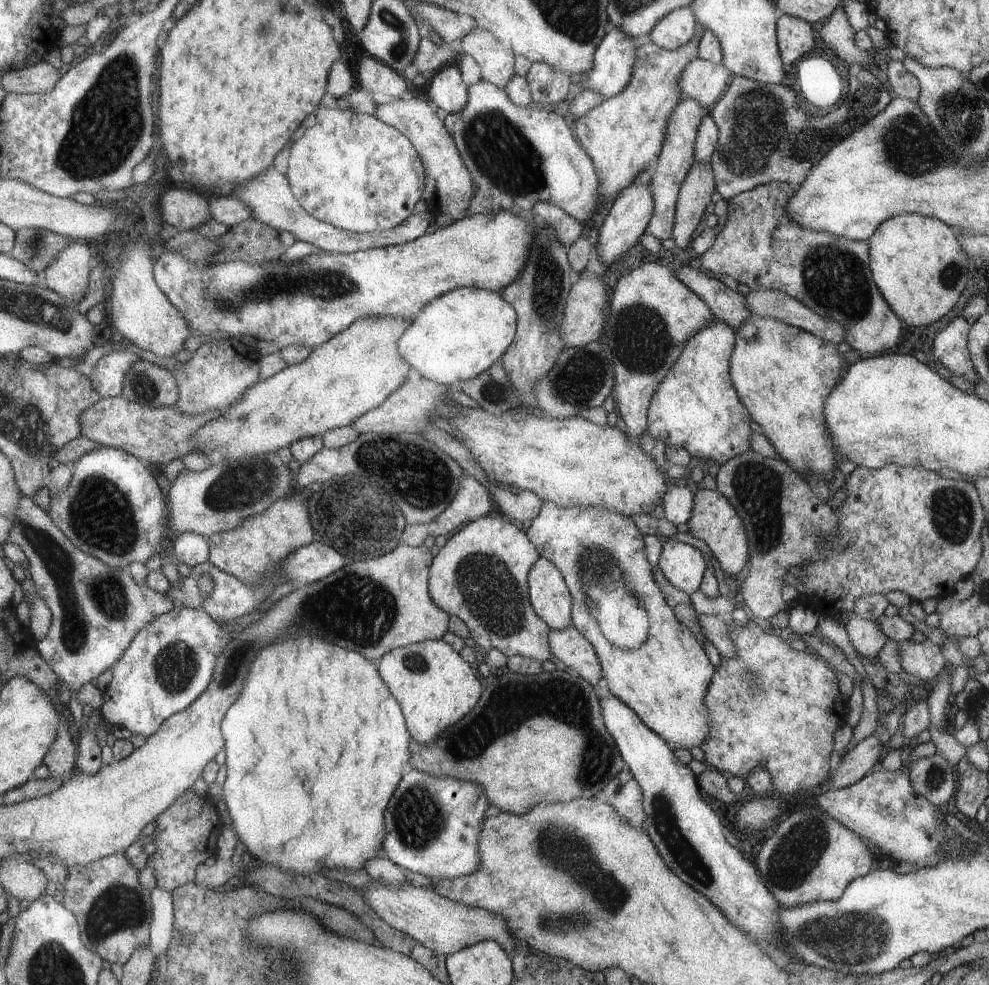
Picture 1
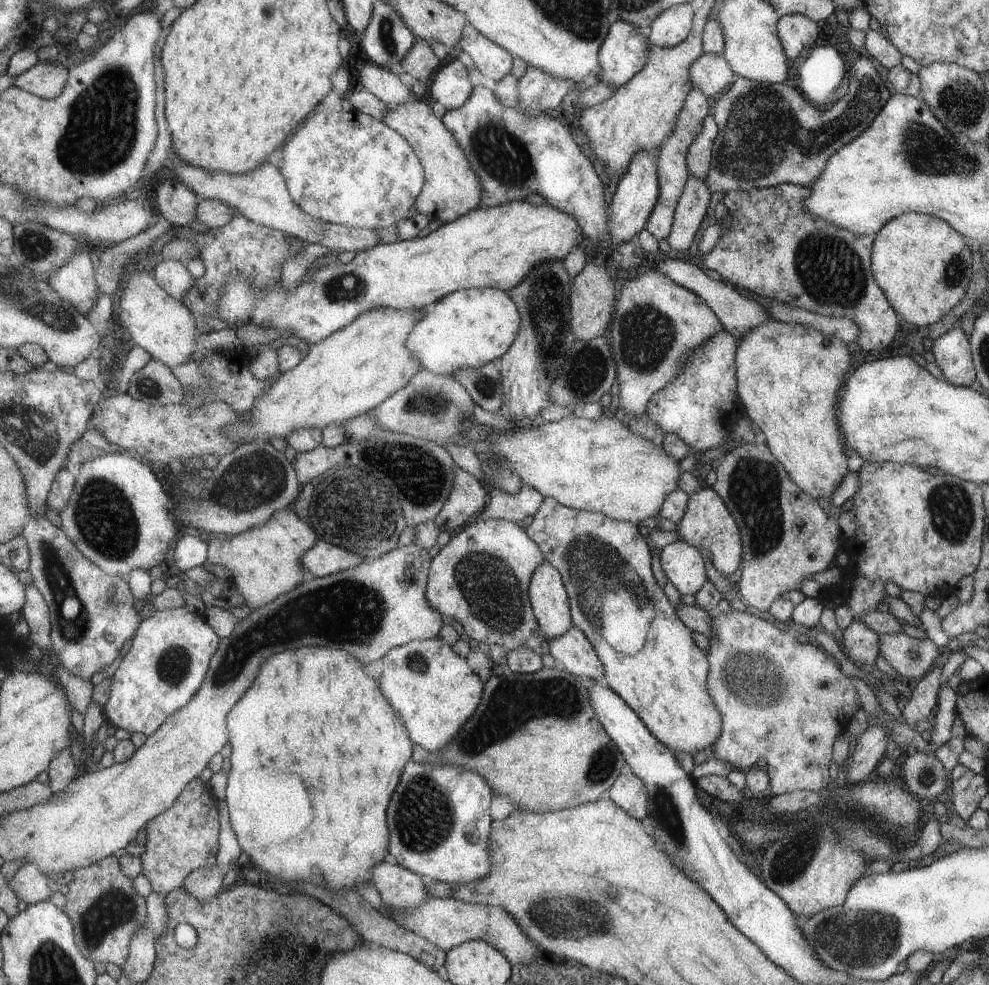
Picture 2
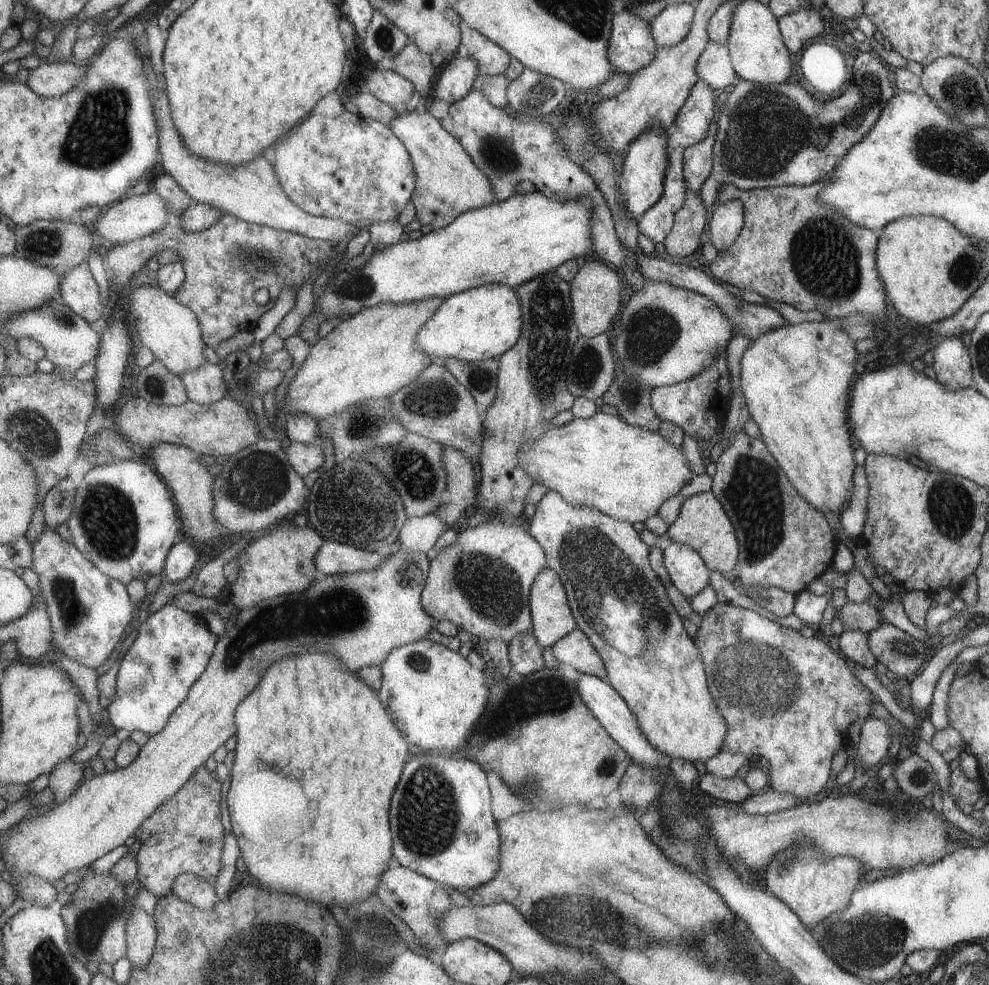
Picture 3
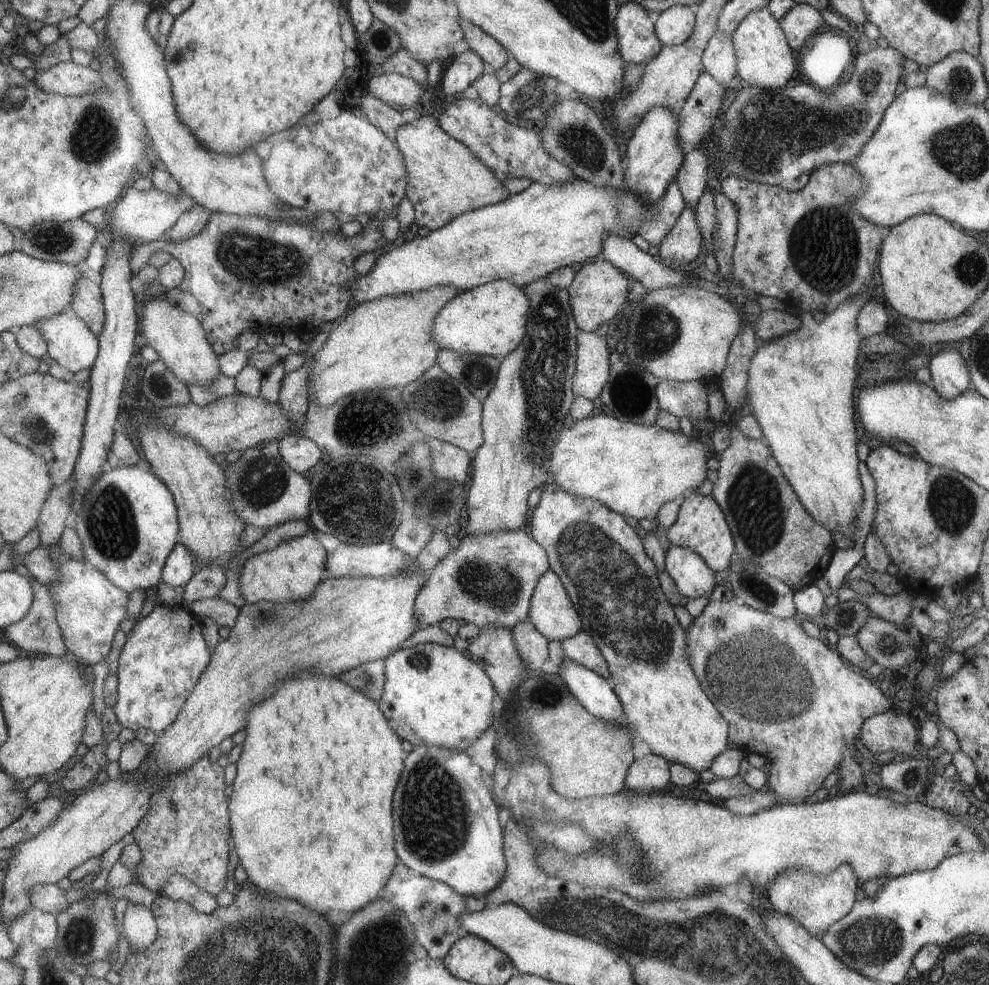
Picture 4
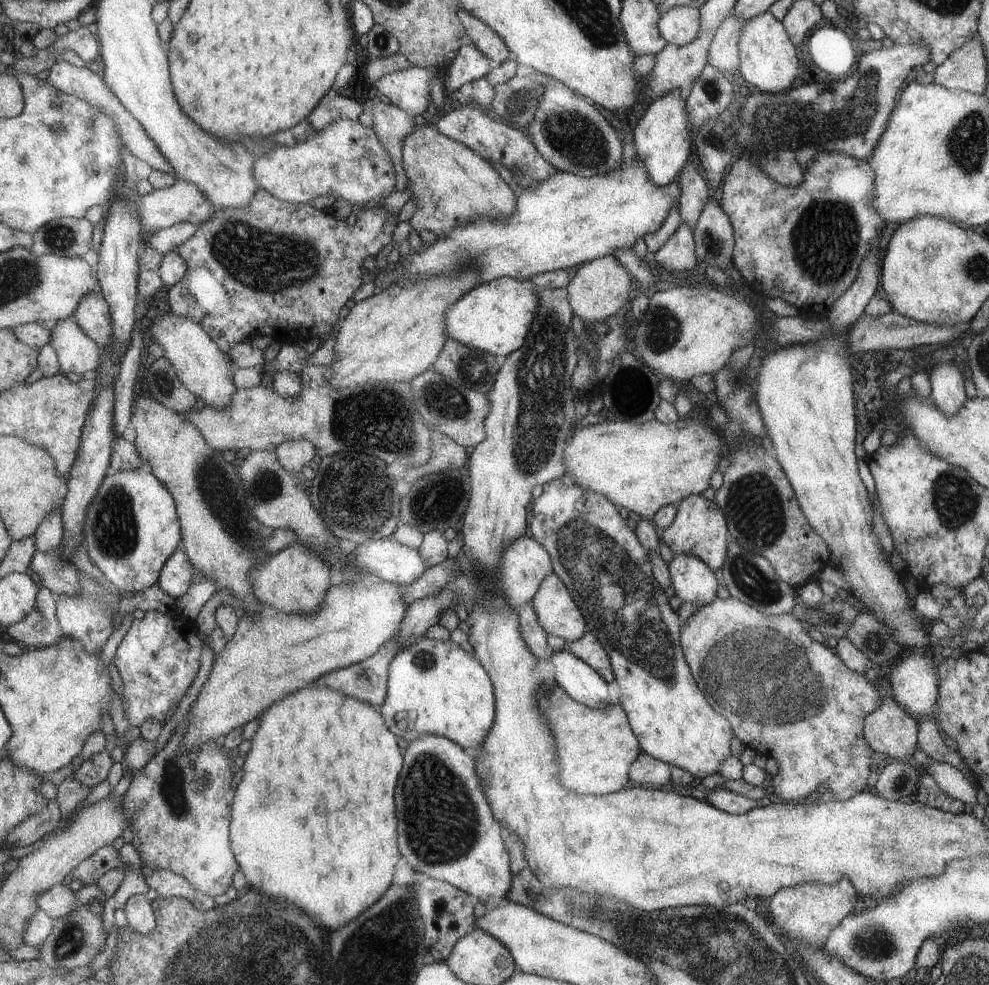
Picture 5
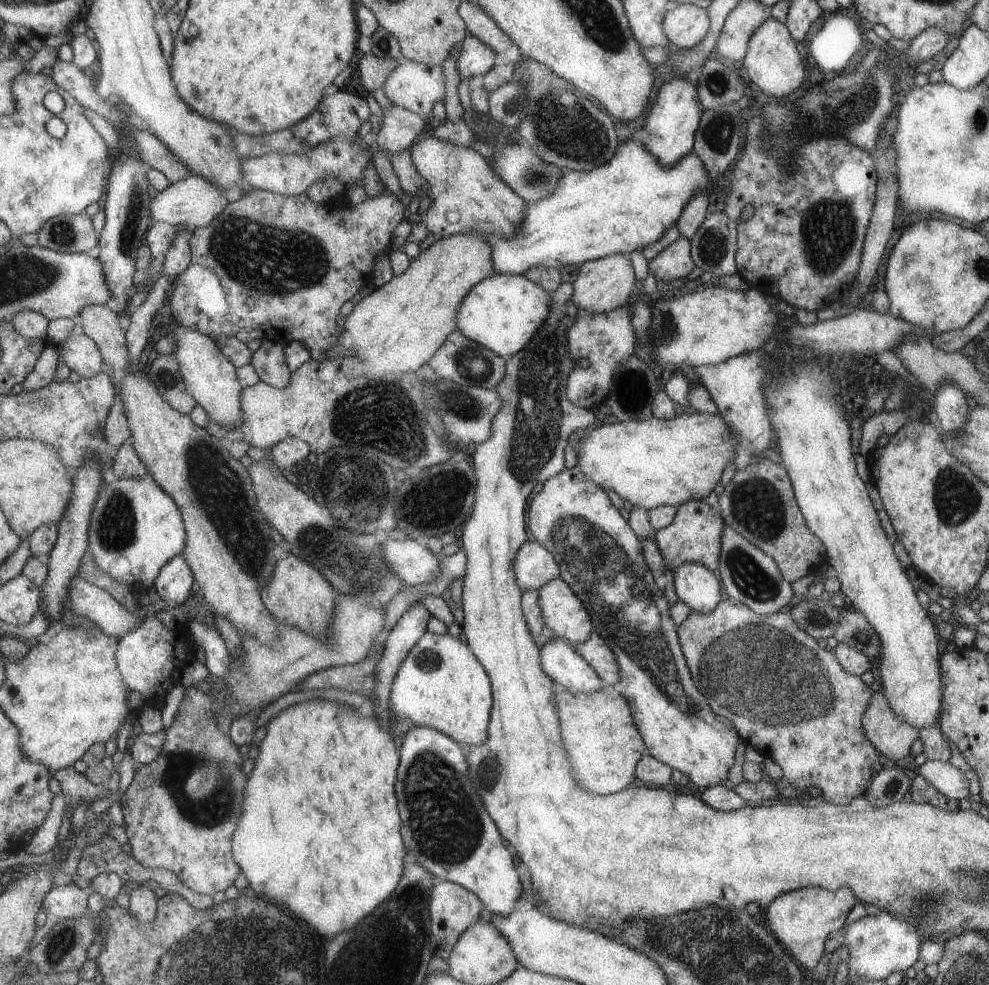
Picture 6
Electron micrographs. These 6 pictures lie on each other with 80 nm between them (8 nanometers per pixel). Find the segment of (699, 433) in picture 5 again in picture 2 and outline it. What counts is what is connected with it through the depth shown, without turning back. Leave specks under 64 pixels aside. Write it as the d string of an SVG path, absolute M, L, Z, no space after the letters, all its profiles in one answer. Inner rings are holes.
M603 413L595 419L569 416L550 423L539 420L521 423L515 429L510 429L512 432L501 430L499 434L496 430L496 434L489 436L491 460L495 457L501 459L518 474L523 485L534 488L543 498L553 497L566 507L603 513L618 521L640 524L645 518L656 517L663 501L677 490L680 474L678 462L662 449L662 445L636 435L615 417Z

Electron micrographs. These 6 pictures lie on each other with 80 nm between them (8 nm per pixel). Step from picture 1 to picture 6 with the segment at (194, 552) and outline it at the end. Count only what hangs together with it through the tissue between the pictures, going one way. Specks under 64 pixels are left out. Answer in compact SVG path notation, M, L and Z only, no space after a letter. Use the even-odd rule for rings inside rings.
M182 553L175 555L162 566L153 587L165 602L181 605L189 600L193 575Z

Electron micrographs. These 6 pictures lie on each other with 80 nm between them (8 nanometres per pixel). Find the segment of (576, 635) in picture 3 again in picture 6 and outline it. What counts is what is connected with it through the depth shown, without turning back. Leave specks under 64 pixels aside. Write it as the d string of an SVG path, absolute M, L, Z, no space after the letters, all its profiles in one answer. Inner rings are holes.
M591 632L585 642L575 646L575 650L578 650L578 653L594 667L603 685L615 684L620 680L620 672L614 657L614 651L610 649L606 639L601 638L595 632Z

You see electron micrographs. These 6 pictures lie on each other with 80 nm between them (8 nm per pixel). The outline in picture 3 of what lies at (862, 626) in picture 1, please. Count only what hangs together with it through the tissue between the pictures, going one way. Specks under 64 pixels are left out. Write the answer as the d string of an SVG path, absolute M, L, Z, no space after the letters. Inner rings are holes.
M848 630L834 639L833 646L855 667L873 668L877 659L874 654L871 654L867 640L867 633L860 630Z

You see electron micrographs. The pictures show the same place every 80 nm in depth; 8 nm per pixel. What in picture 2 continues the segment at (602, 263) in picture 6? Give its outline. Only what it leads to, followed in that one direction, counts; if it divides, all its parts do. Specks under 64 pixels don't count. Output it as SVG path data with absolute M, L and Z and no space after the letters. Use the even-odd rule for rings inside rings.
M588 262L574 276L571 289L571 330L575 333L576 341L586 341L595 337L603 336L609 316L611 316L611 308L615 302L615 290L613 282L607 274L607 270L603 268L603 264L595 264Z

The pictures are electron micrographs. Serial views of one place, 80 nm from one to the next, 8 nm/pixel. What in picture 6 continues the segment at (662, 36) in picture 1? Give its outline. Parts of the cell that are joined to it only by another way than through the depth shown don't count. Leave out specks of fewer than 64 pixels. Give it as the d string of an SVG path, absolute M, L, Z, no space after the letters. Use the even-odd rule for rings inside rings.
M689 3L670 5L662 20L669 45L683 50L698 45L709 32L709 26L706 10Z

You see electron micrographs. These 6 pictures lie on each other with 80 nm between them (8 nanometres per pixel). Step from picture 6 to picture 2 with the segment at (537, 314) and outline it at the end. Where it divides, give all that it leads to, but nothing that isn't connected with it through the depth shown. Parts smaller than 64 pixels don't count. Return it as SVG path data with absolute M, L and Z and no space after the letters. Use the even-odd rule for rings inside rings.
M489 287L459 289L440 298L425 309L423 318L410 330L405 346L420 366L436 375L451 375L454 370L477 368L499 359L517 336L520 316L506 291Z

